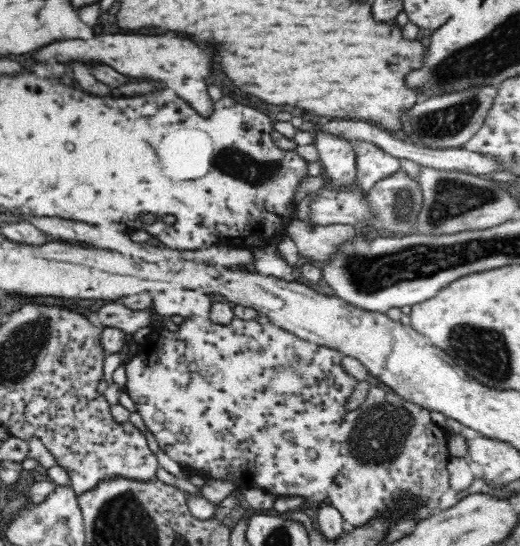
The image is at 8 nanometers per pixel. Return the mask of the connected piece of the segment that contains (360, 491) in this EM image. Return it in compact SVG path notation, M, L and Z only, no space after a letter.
M370 386L365 402L355 410L348 411L339 429L341 438L341 460L334 459L335 450L329 452L333 460L335 474L331 478L333 490L327 503L333 505L342 514L343 521L354 528L365 526L373 519L381 519L387 525L403 522L419 522L433 515L437 510L441 496L449 488L447 464L450 459L447 443L449 436L439 425L431 422L427 409L419 407L397 395L395 391L385 392L377 386Z

